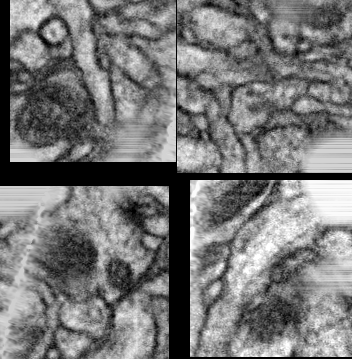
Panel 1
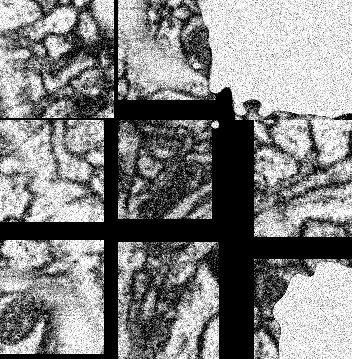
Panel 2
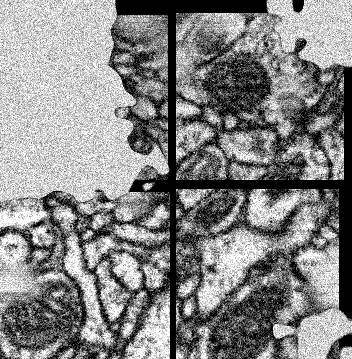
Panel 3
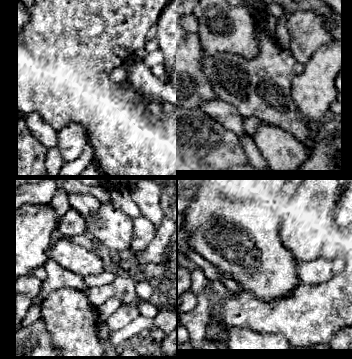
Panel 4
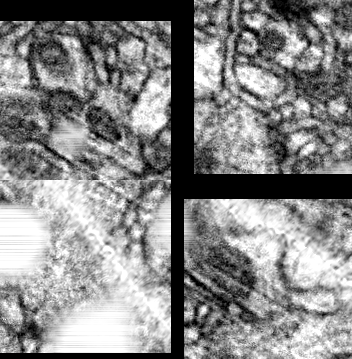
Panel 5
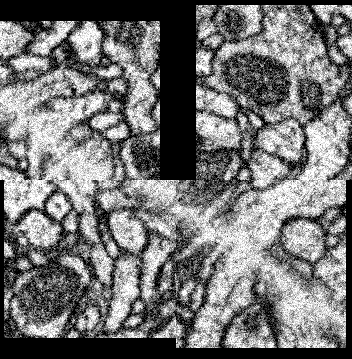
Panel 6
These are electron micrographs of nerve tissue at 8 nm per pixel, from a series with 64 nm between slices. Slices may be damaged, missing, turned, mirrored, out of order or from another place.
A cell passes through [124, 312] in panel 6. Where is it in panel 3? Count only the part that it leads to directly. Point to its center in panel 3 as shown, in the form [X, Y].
[114, 297]

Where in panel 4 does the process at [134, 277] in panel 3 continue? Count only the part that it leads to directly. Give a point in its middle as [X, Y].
[111, 228]

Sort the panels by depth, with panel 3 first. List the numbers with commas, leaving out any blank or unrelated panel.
3, 1, 6, 2, 4, 5

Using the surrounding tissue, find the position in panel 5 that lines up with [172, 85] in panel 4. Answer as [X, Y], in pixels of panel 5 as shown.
[149, 263]

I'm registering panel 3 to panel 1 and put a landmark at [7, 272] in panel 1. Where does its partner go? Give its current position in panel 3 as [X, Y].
[180, 90]

